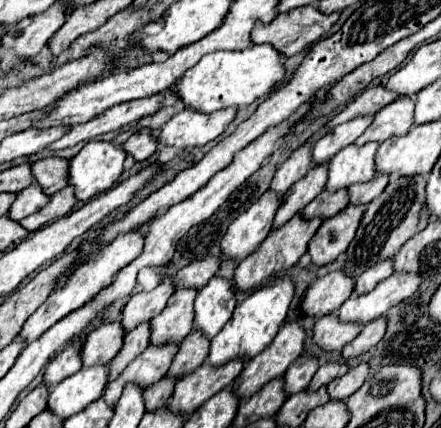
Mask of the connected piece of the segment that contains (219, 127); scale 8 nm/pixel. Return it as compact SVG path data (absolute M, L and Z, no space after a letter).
M185 109L161 127L159 141L177 149L201 147L217 139L235 115L237 109L221 109L217 113L193 113L193 109Z

